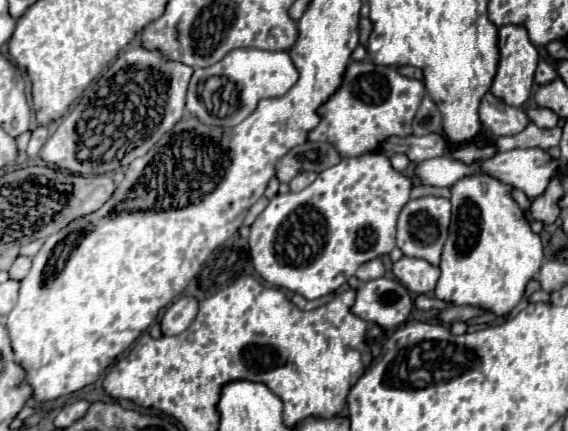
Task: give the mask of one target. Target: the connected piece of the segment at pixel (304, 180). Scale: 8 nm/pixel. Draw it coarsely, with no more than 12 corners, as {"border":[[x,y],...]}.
{"border":[[302,171],[290,181],[290,191],[302,191],[318,175]]}

